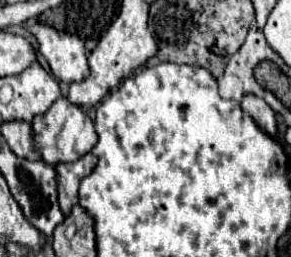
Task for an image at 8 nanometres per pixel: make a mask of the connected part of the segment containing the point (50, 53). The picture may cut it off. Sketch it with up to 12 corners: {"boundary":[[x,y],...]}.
{"boundary":[[47,25],[27,27],[51,73],[65,83],[89,77],[83,41]]}

